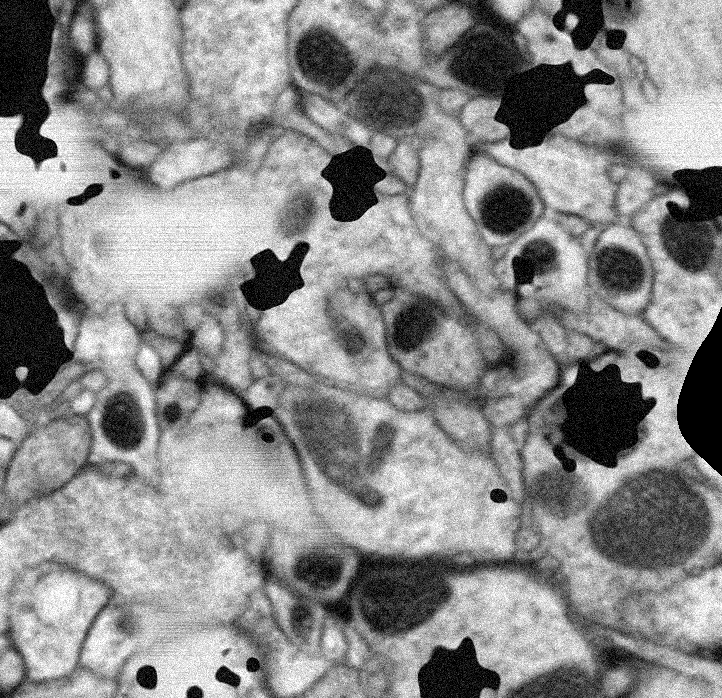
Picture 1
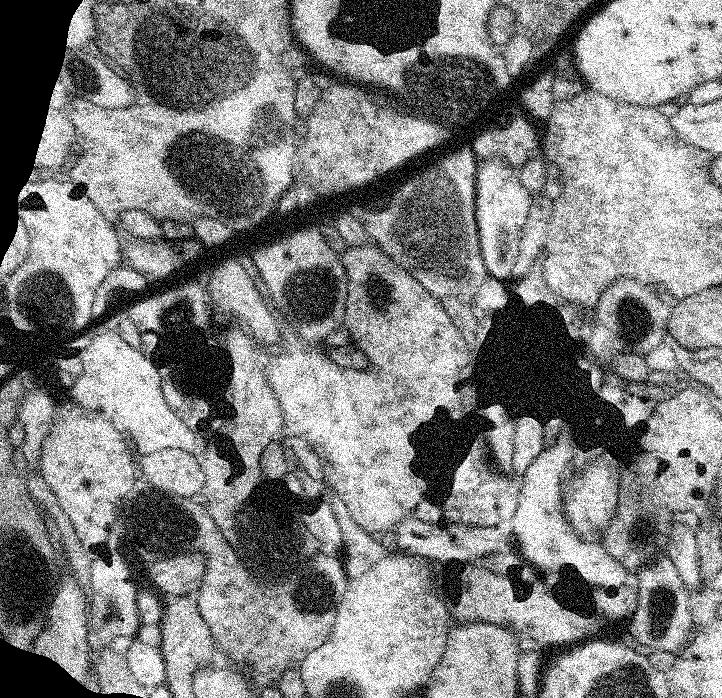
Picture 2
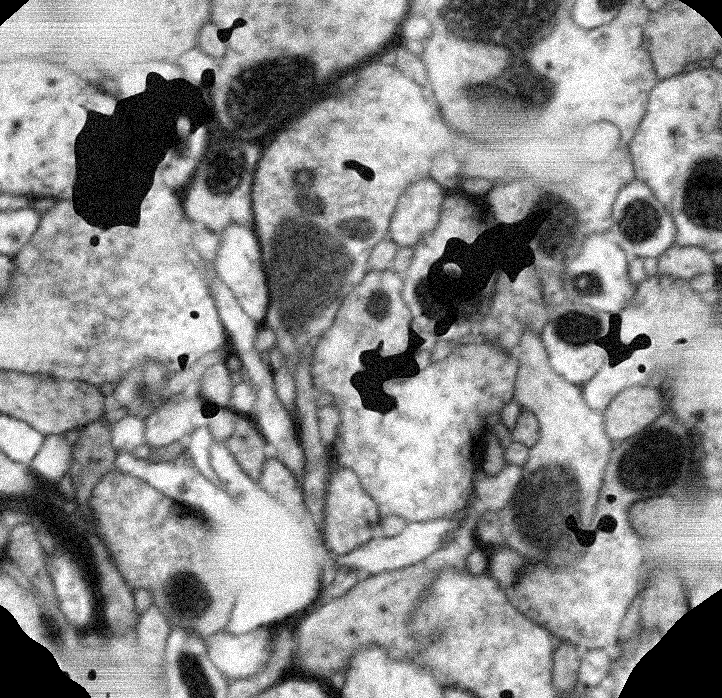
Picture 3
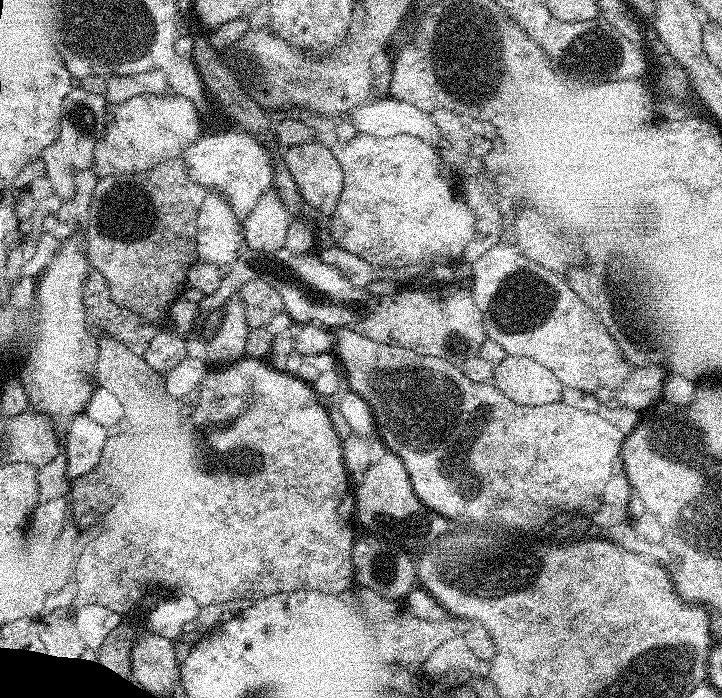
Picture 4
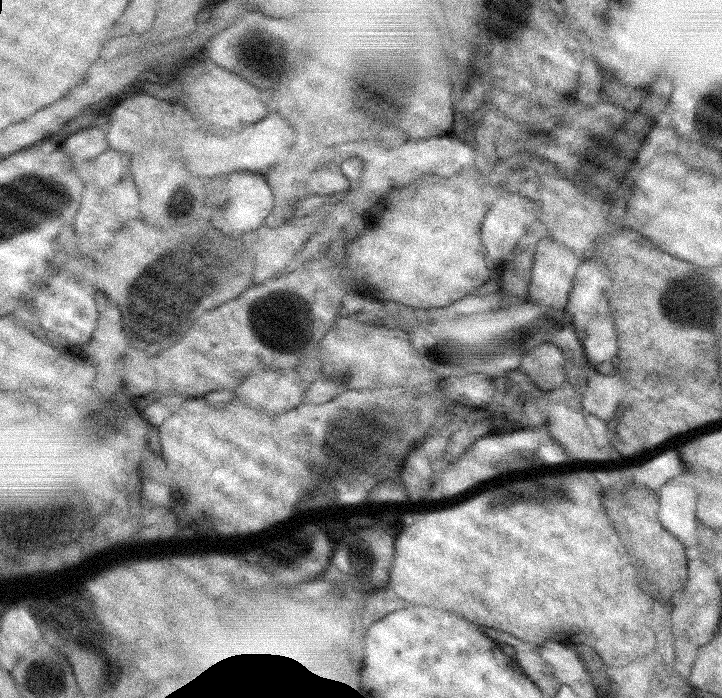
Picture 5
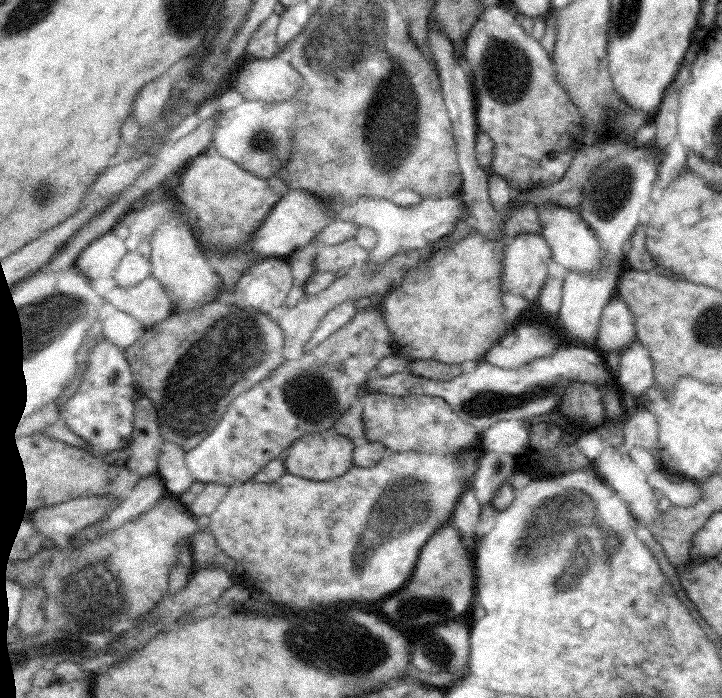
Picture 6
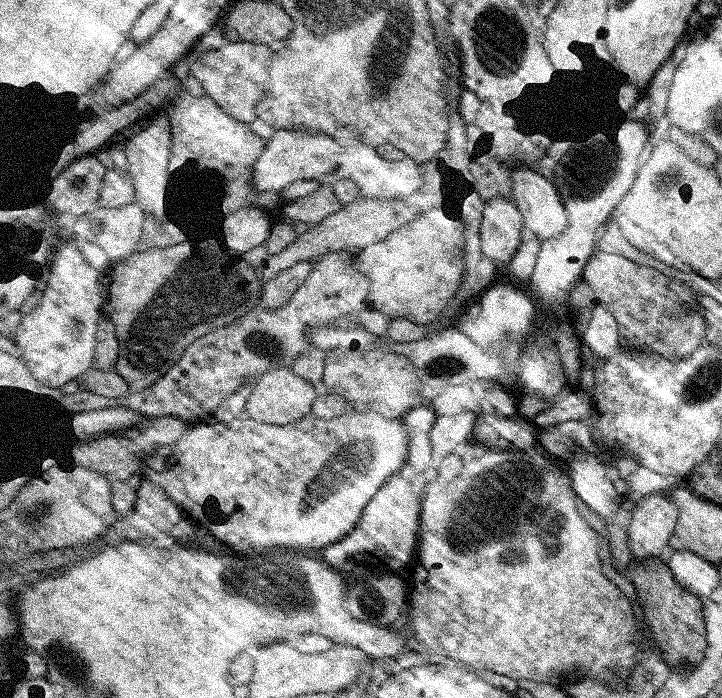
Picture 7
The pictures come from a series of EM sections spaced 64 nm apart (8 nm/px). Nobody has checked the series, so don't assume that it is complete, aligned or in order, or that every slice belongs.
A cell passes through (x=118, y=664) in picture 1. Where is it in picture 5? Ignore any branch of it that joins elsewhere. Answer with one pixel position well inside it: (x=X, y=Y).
(x=568, y=671)

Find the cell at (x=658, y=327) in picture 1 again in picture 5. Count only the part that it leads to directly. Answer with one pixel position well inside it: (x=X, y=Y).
(x=3, y=240)

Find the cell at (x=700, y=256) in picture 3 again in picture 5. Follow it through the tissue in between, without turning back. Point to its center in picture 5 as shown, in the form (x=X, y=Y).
(x=107, y=170)

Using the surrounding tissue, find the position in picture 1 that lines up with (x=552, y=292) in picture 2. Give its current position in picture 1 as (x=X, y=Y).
(x=204, y=420)

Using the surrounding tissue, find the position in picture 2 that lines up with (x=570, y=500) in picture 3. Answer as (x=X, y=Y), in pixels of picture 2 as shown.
(x=249, y=539)

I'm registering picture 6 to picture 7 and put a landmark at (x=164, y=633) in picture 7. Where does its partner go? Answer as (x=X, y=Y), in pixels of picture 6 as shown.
(x=230, y=696)

